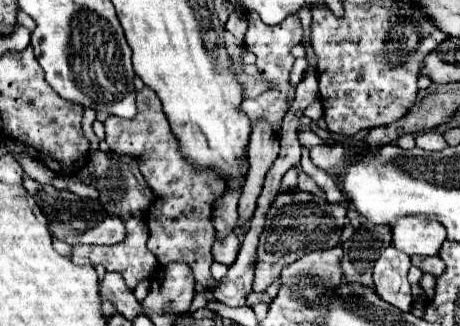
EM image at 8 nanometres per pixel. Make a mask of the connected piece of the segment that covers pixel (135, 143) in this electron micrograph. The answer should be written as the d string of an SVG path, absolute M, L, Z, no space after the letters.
M145 87L137 93L137 117L135 119L115 119L109 117L105 121L105 133L107 133L107 145L117 155L129 155L139 161L139 169L155 193L155 203L145 213L145 221L151 227L151 233L155 235L155 245L163 245L159 241L165 241L167 247L151 247L153 255L161 265L167 263L187 263L193 271L193 277L203 287L211 285L211 271L209 265L213 261L211 245L213 245L213 227L211 227L211 209L215 199L219 199L225 193L225 181L217 179L209 171L199 171L191 163L187 163L179 151L177 139L169 129L169 121L163 113L159 97Z

